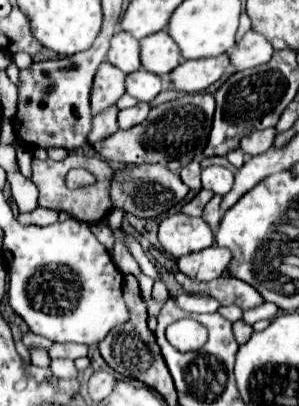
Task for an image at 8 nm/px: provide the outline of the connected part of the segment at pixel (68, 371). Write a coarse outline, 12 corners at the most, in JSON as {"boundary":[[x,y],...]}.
{"boundary":[[54,359],[50,369],[56,377],[76,377],[70,359]]}

